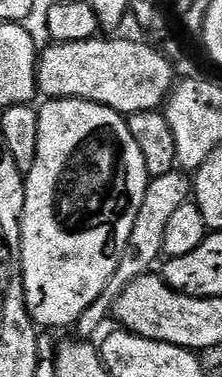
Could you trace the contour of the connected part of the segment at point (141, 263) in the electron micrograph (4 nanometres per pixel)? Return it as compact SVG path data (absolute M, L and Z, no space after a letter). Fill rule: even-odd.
M174 171L170 175L158 175L151 178L146 187L146 195L142 199L142 207L138 207L138 219L134 219L134 231L130 231L128 246L124 257L118 263L118 271L114 271L114 279L106 283L106 291L82 311L79 321L76 322L75 332L84 339L92 339L92 336L103 327L112 317L112 308L116 306L116 300L126 291L128 285L134 283L139 277L145 276L148 269L156 260L159 262L164 257L164 244L166 243L166 227L170 219L178 211L178 207L189 204L194 193L194 181L187 172Z

